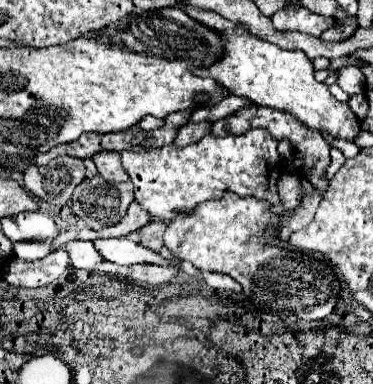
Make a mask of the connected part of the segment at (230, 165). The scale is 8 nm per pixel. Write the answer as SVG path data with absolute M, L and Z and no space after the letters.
M262 127L248 129L242 135L214 137L208 133L198 143L188 147L176 147L174 143L162 149L152 149L144 153L122 151L122 167L134 185L134 201L150 215L150 221L172 221L180 213L192 213L196 205L218 199L226 191L238 197L254 197L258 201L268 201L270 205L280 205L276 181L280 179L280 155L278 139Z

